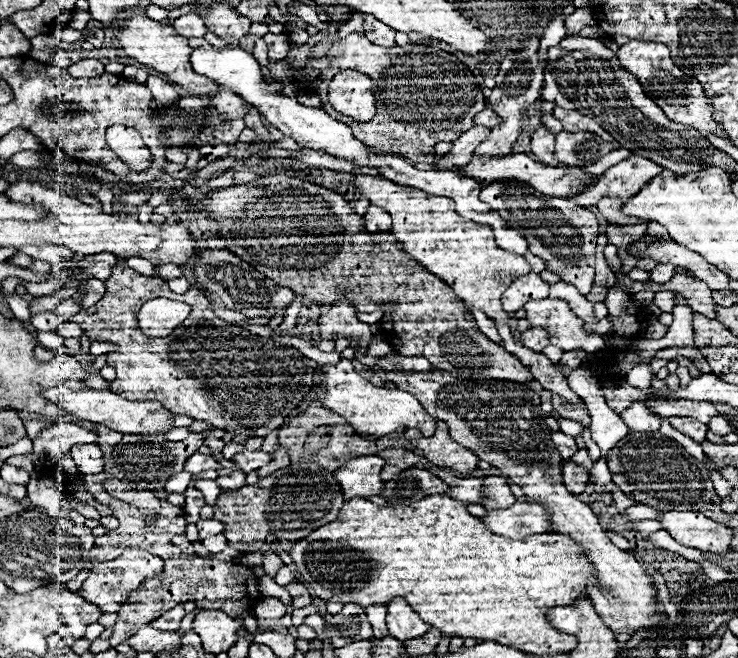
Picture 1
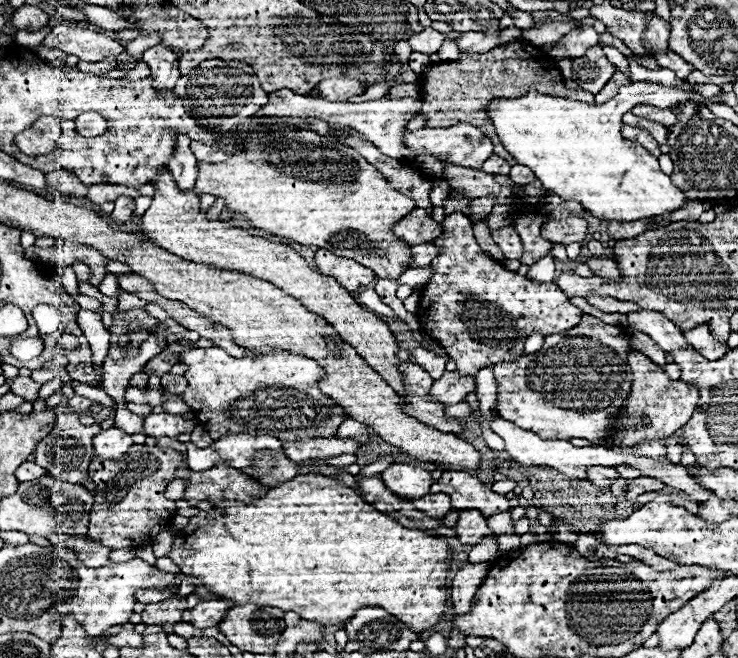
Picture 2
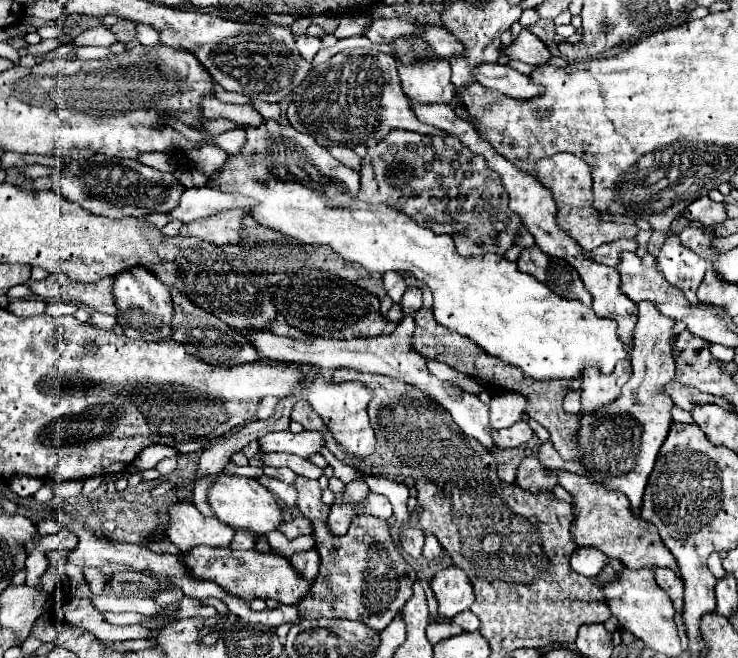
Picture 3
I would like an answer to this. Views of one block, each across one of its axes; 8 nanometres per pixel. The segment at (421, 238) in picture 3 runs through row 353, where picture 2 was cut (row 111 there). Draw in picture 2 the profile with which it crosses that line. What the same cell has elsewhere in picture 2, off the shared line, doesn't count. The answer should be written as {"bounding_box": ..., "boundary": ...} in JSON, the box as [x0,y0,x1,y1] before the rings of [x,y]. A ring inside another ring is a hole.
{"bounding_box":[488,82,694,222],"boundary":[[[632,82],[620,86],[618,94],[608,102],[588,104],[530,90],[520,98],[494,98],[488,104],[488,116],[500,144],[514,156],[516,164],[528,166],[546,190],[556,192],[562,200],[580,202],[602,222],[634,222],[680,210],[686,198],[684,192],[672,184],[670,176],[660,170],[658,158],[636,142],[622,138],[622,114],[636,104],[672,108],[690,100],[692,94],[694,90],[688,88],[688,84],[678,88],[654,82]]]}

